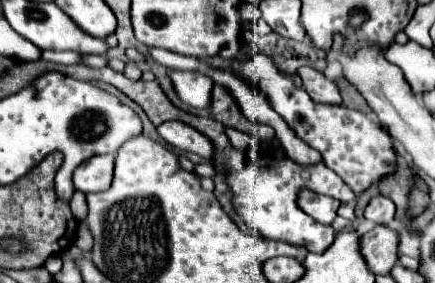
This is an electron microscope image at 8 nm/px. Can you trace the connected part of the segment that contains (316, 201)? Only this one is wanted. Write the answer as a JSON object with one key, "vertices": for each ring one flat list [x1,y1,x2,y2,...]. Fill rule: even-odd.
{"vertices":[[302,191,300,197,298,197,298,205,308,215,312,215,316,221,332,225,332,221,336,219,336,211,340,207,340,201,326,197,326,195,312,193,312,191]]}

